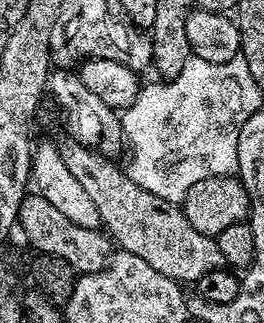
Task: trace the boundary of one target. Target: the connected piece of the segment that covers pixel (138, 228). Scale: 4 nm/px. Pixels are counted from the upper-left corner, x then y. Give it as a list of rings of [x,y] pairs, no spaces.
[[[67,141],[61,152],[66,168],[81,183],[96,206],[102,230],[121,251],[141,257],[165,277],[174,279],[180,285],[193,285],[205,273],[224,266],[221,249],[217,249],[214,238],[197,233],[183,215],[182,206],[165,201],[149,189],[141,189],[124,170],[114,167],[112,160],[98,150],[83,144]]]

